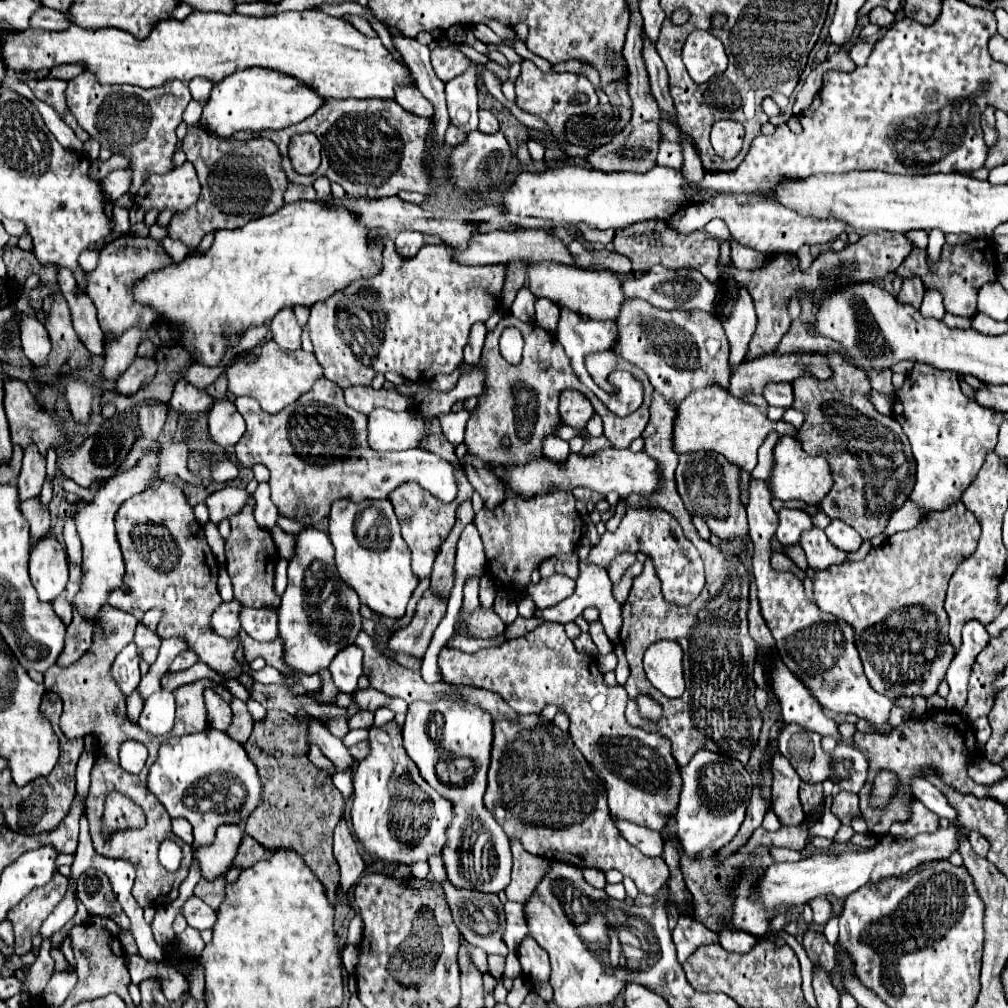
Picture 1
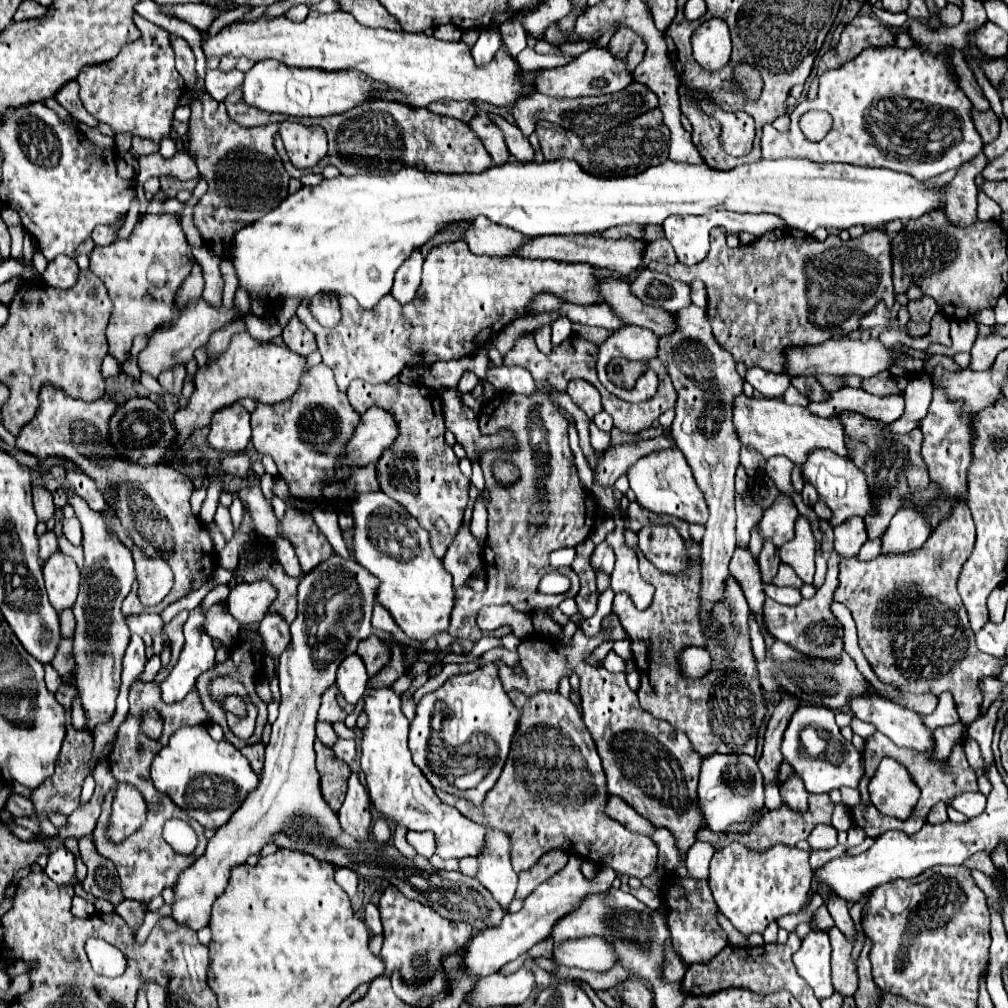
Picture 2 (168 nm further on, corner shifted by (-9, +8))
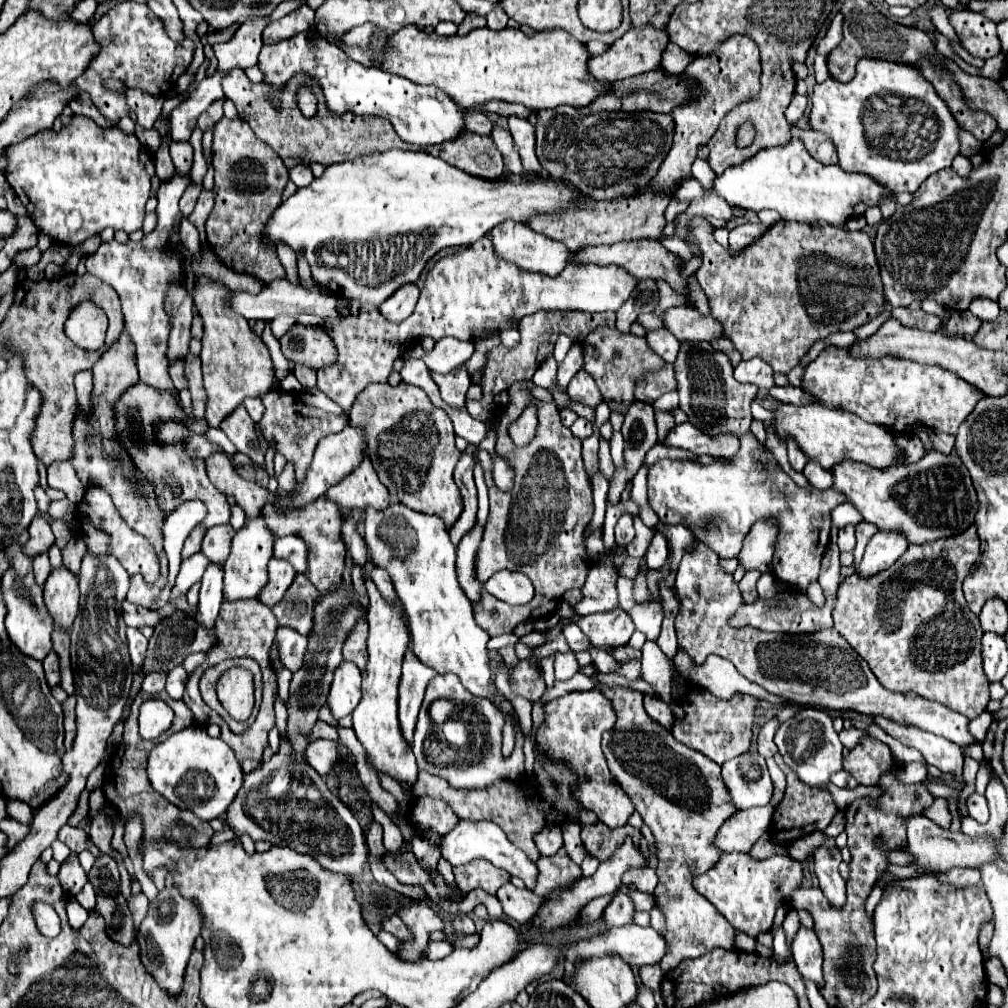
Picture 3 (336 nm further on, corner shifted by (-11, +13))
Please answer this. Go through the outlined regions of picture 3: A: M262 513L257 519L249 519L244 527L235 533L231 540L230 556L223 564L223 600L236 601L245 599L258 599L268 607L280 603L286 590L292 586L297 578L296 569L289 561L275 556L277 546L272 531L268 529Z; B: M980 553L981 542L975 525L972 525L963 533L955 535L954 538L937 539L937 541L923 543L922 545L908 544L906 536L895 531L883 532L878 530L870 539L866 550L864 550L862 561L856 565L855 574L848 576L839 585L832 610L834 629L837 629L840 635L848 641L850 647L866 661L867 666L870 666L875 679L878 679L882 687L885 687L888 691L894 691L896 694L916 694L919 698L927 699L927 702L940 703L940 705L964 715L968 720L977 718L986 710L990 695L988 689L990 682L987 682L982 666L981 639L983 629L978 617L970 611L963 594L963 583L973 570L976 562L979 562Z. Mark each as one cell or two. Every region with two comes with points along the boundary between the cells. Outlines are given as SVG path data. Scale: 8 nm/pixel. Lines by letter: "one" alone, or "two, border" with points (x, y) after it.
A: two, border (274, 555), (268, 561), (267, 582), (261, 589), (258, 599)
B: two, border (909, 544), (905, 551), (889, 567), (868, 578), (862, 578), (857, 573), (855, 574)

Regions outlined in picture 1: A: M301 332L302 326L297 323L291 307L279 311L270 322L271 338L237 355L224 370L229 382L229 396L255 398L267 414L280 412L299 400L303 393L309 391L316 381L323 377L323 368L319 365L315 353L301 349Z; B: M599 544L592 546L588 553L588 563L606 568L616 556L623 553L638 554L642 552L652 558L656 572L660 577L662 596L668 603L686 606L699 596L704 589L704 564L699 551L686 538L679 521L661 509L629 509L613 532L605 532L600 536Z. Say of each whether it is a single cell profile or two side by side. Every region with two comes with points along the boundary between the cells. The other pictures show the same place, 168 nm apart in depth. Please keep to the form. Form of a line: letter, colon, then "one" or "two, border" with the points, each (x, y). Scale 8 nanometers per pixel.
A: two, border (271, 337), (284, 349), (300, 349)
B: one

